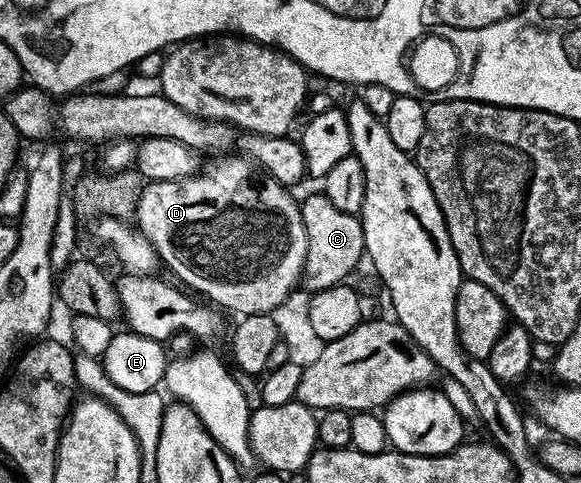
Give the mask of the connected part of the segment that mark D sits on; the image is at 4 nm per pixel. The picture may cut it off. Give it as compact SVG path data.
M230 153L225 157L215 159L215 163L206 163L201 173L190 175L186 179L173 179L172 181L160 181L159 183L153 181L147 182L145 186L143 186L142 195L139 197L136 227L139 231L142 231L144 237L151 242L151 245L158 252L159 260L161 260L165 266L166 263L170 266L171 273L175 275L173 278L175 280L183 279L183 281L187 283L185 286L189 288L191 292L199 291L200 294L207 295L207 297L202 297L209 300L211 304L217 305L223 312L235 311L235 316L238 317L243 315L271 314L287 299L295 283L297 285L301 278L307 255L307 222L302 217L299 200L297 198L294 199L289 194L291 192L285 186L282 186L277 180L271 178L265 168L255 163L253 159L247 158L239 153Z

